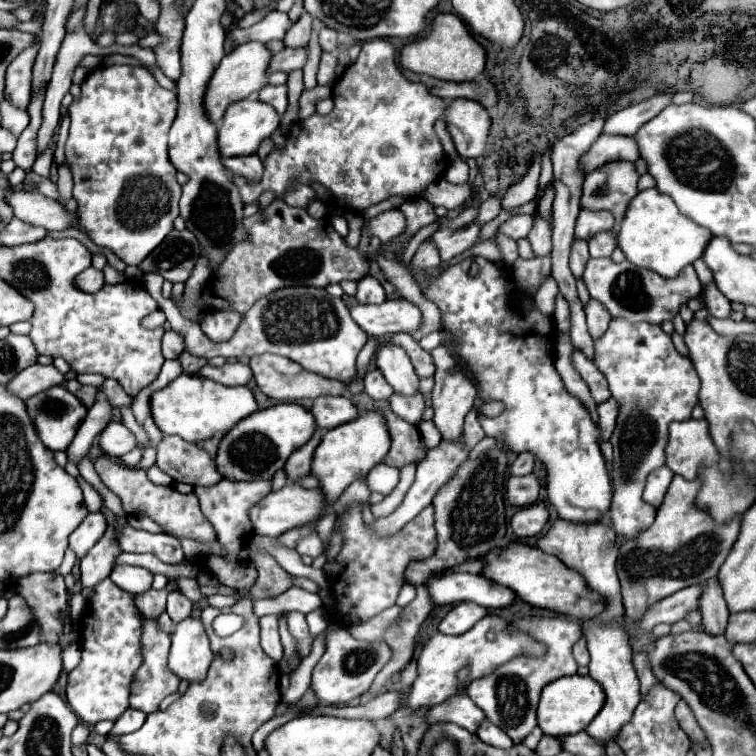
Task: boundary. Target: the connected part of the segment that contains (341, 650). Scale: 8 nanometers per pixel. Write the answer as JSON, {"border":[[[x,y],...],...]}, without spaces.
{"border":[[[346,629],[328,633],[326,653],[312,671],[312,689],[322,703],[346,703],[368,691],[376,673],[392,659],[392,649],[384,641],[358,641]]]}

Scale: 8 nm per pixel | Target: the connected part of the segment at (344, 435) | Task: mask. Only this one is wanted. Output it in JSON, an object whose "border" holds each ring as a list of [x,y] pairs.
{"border":[[[366,411],[364,415],[342,423],[334,429],[328,429],[316,447],[312,459],[312,473],[320,479],[322,491],[326,493],[328,503],[336,503],[344,489],[358,479],[364,479],[372,467],[384,461],[390,451],[390,431],[386,427],[386,419],[380,411]]]}

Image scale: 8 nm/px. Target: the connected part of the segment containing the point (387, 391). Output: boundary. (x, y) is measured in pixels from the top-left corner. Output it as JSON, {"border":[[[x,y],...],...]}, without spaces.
{"border":[[[370,369],[364,377],[364,391],[372,397],[372,399],[388,399],[394,391],[390,389],[390,385],[386,385],[386,379],[382,377],[380,369]]]}

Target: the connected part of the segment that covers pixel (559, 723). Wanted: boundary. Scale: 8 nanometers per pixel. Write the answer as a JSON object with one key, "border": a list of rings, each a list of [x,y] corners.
{"border":[[[568,675],[556,679],[542,689],[540,703],[538,703],[538,727],[546,735],[554,735],[554,737],[564,737],[570,733],[584,731],[588,723],[598,715],[602,705],[604,705],[604,691],[592,677]]]}

